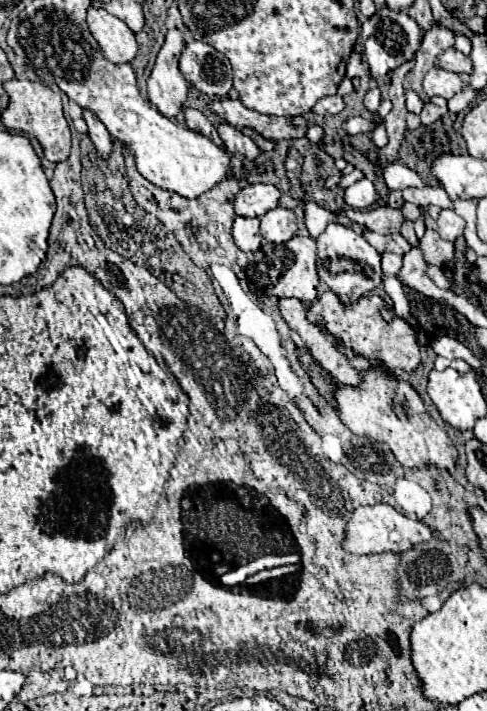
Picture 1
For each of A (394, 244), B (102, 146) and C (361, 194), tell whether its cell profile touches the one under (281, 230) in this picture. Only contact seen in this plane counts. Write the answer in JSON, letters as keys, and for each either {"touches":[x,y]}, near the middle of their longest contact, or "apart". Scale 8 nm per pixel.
{"A":"apart","B":"apart","C":"apart"}

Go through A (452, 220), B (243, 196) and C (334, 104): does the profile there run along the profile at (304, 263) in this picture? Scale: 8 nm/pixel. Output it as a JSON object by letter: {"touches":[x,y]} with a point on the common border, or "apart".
{"A":"apart","B":"apart","C":"apart"}

